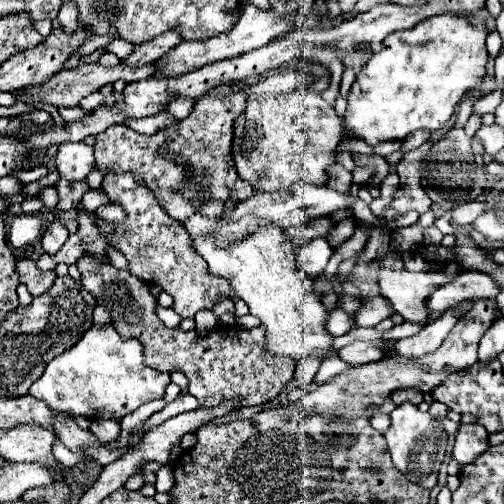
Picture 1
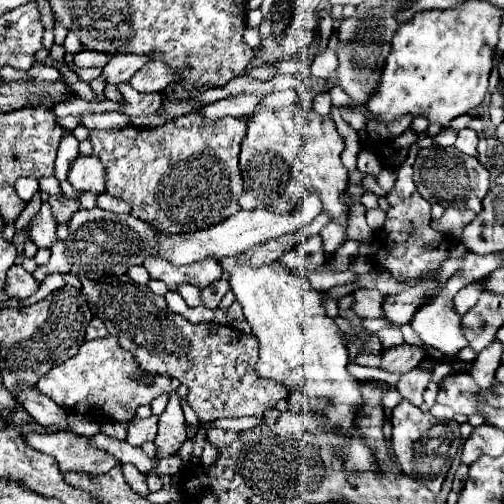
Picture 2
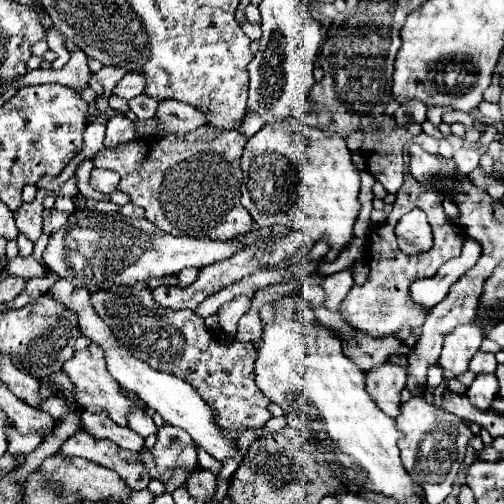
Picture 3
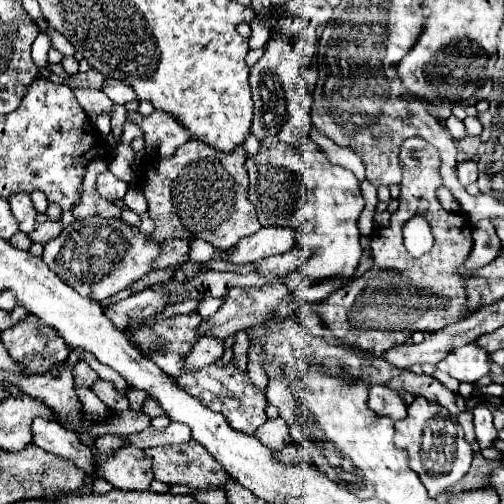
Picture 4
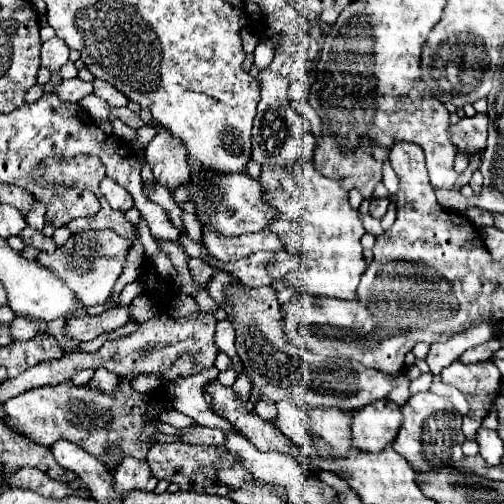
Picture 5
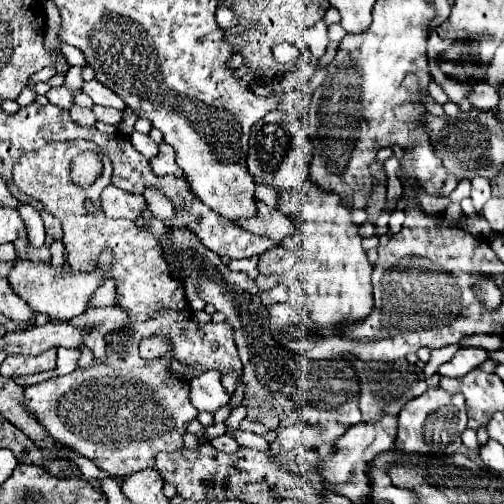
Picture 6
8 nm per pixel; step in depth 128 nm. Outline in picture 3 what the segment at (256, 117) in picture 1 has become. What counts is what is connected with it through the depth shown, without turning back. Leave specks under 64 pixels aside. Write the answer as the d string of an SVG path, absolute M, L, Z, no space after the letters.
M288 118L284 124L266 124L258 134L254 134L242 154L242 172L244 172L244 184L242 184L242 204L254 218L254 222L260 228L268 226L288 226L288 228L300 228L308 236L312 236L314 242L318 242L322 236L328 238L330 248L344 250L352 240L352 226L360 212L360 172L350 160L350 150L346 148L346 142L342 136L326 138L318 128L308 128L298 118Z

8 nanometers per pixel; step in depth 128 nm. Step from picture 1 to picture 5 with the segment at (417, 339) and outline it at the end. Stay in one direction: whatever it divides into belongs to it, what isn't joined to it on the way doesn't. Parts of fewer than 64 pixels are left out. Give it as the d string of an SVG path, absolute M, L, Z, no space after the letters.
M388 400L368 404L352 418L352 448L358 452L384 450L398 436L400 424L400 406Z

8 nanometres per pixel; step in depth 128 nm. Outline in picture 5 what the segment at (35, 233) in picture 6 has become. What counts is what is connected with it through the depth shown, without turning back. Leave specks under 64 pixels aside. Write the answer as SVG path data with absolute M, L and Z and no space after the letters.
M34 202L34 206L32 206L32 210L26 214L26 222L36 230L40 230L42 232L42 228L44 228L44 204L40 204L40 202Z

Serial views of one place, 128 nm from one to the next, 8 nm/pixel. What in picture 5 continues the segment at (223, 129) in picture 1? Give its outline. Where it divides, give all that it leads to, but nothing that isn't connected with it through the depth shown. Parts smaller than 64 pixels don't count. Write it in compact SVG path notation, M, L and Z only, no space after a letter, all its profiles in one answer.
M202 172L198 176L192 176L190 186L184 186L184 188L178 188L176 192L172 192L172 198L178 204L190 198L196 204L196 212L198 212L198 218L202 220L202 224L212 226L216 232L220 232L224 236L260 232L260 230L266 230L272 220L276 220L276 210L262 200L260 184L256 184L252 178L248 178L246 172L228 174L228 176Z

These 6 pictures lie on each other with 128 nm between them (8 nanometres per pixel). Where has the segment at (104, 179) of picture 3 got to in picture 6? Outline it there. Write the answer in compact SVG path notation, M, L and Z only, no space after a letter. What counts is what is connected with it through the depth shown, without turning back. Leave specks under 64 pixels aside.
M112 184L102 190L100 204L102 204L102 212L108 218L126 218L126 220L142 218L142 212L148 208L144 196L128 194Z

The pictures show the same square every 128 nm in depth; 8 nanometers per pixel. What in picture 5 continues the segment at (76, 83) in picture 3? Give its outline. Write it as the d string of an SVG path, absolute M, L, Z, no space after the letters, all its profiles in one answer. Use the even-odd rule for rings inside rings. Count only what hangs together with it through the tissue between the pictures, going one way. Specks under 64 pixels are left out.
M94 94L86 96L84 100L80 100L80 106L82 106L94 120L110 120L110 118L108 118L110 106L104 104L104 100L100 100L100 98L94 96ZM110 120L112 122L113 133L127 141L128 143L135 143L136 141L136 130L125 125L120 120Z

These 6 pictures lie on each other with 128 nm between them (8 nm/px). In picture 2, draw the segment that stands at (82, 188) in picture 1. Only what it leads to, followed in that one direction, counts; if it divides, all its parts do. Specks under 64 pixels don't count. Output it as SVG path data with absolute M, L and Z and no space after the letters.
M50 196L48 204L52 208L56 224L68 224L72 214L78 210L78 200L70 200L66 196Z

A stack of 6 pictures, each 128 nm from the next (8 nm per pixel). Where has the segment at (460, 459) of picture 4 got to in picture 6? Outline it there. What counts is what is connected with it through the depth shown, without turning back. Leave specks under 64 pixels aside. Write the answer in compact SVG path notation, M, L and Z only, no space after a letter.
M428 388L422 396L416 400L410 400L400 416L398 416L398 436L396 446L404 448L404 452L432 452L432 454L454 454L462 452L462 440L460 434L466 430L466 406L462 394L448 394L442 388Z

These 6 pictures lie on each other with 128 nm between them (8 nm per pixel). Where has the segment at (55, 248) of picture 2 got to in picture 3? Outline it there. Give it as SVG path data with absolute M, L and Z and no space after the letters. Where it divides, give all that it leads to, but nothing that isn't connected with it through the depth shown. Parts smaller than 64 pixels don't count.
M48 272L48 276L44 276L44 278L32 278L32 280L28 280L24 292L22 292L14 302L8 302L8 304L6 304L6 310L24 308L26 304L34 302L40 294L44 294L44 290L48 290L56 280L58 280L58 276L56 276L54 272Z

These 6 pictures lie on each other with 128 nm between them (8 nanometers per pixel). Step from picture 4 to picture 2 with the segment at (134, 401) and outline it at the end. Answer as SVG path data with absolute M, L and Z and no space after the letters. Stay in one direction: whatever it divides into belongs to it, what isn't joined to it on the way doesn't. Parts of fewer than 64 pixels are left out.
M158 416L150 418L136 418L132 424L128 424L128 436L126 442L132 446L142 446L144 442L154 441L156 438L156 426L158 426Z

